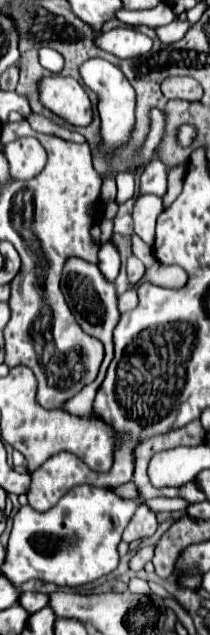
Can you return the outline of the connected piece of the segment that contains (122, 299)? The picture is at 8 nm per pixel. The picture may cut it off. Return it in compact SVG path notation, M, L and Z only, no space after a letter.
M127 290L125 294L119 294L119 312L127 312L133 310L137 306L137 290Z

